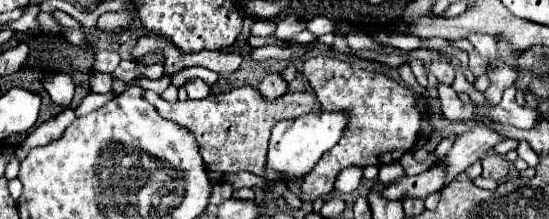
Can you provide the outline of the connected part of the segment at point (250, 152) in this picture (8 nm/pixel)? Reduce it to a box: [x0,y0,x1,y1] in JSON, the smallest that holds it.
[142,86,316,184]

